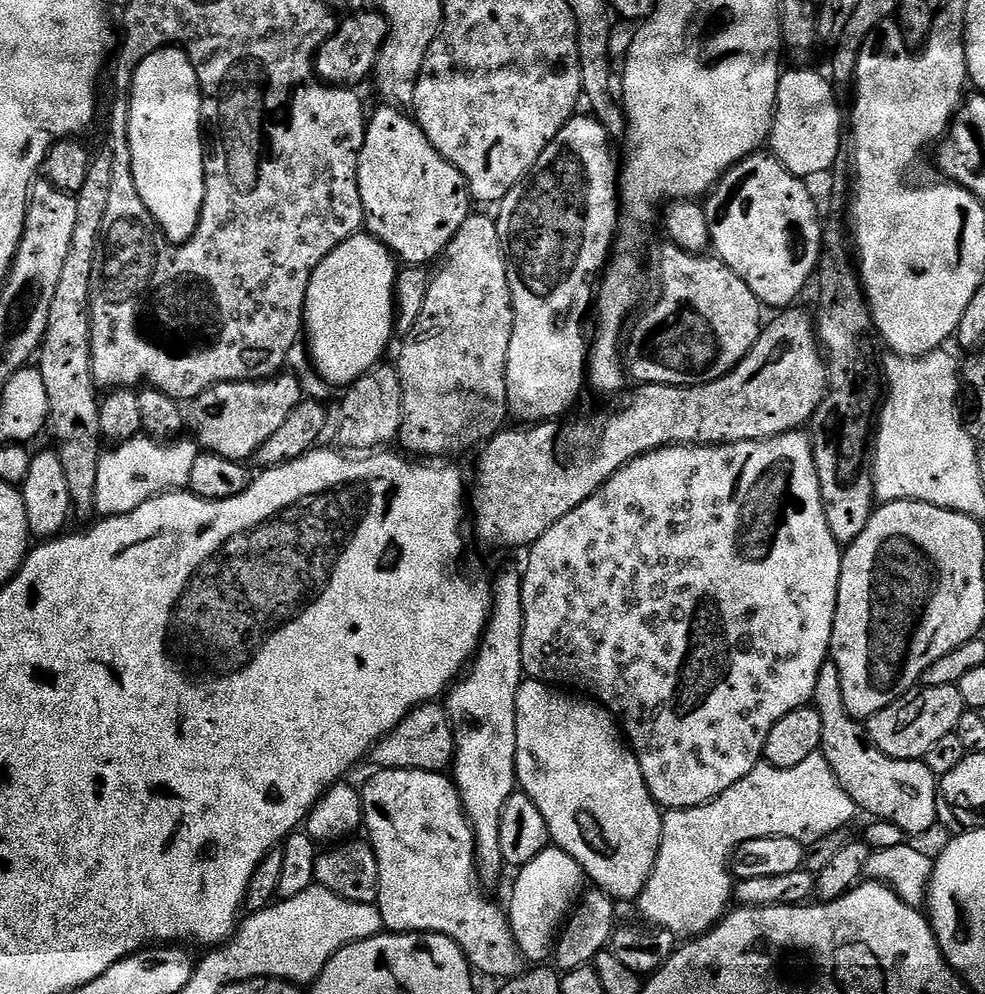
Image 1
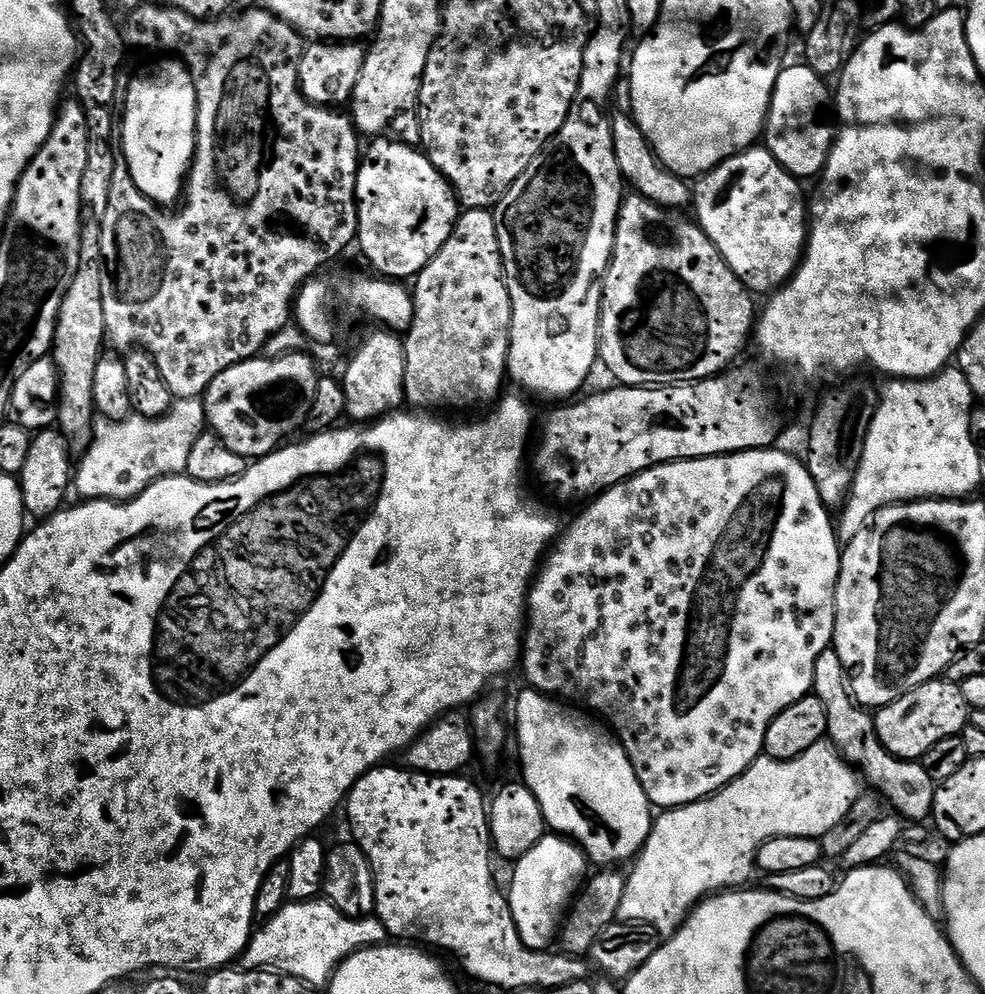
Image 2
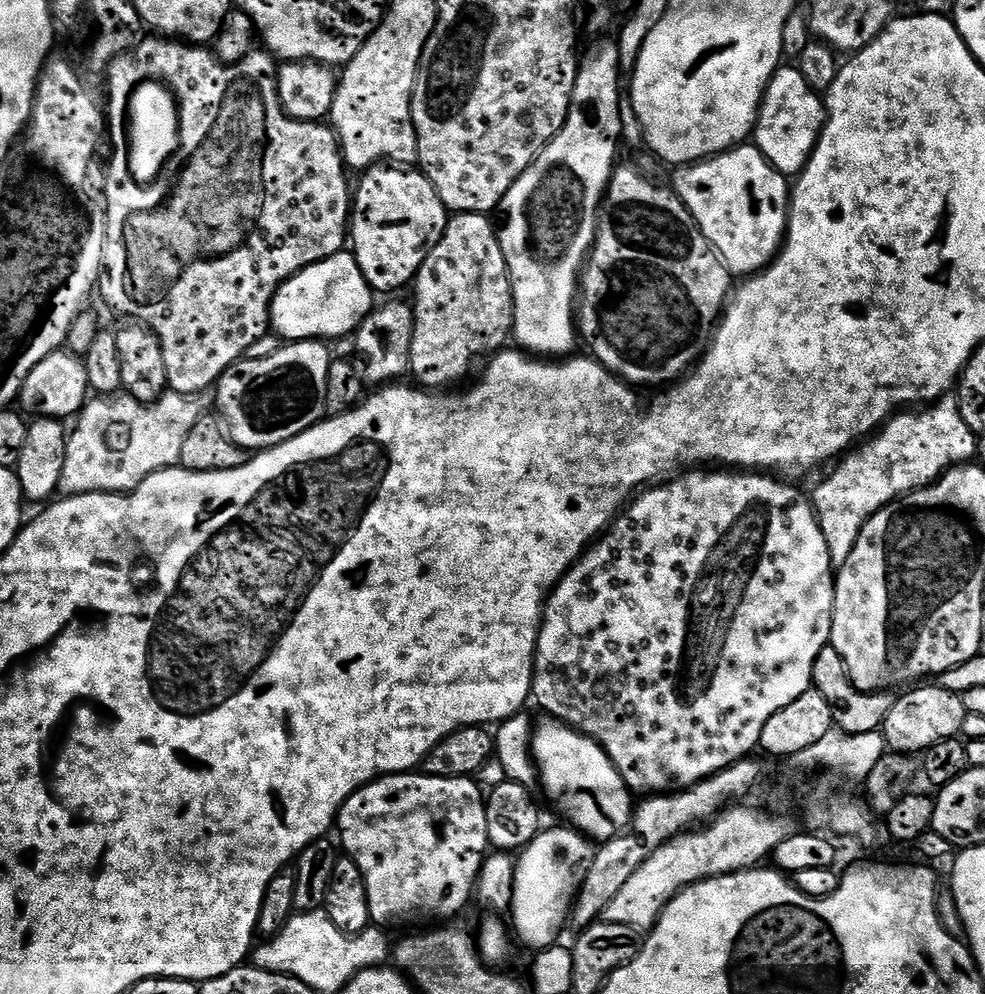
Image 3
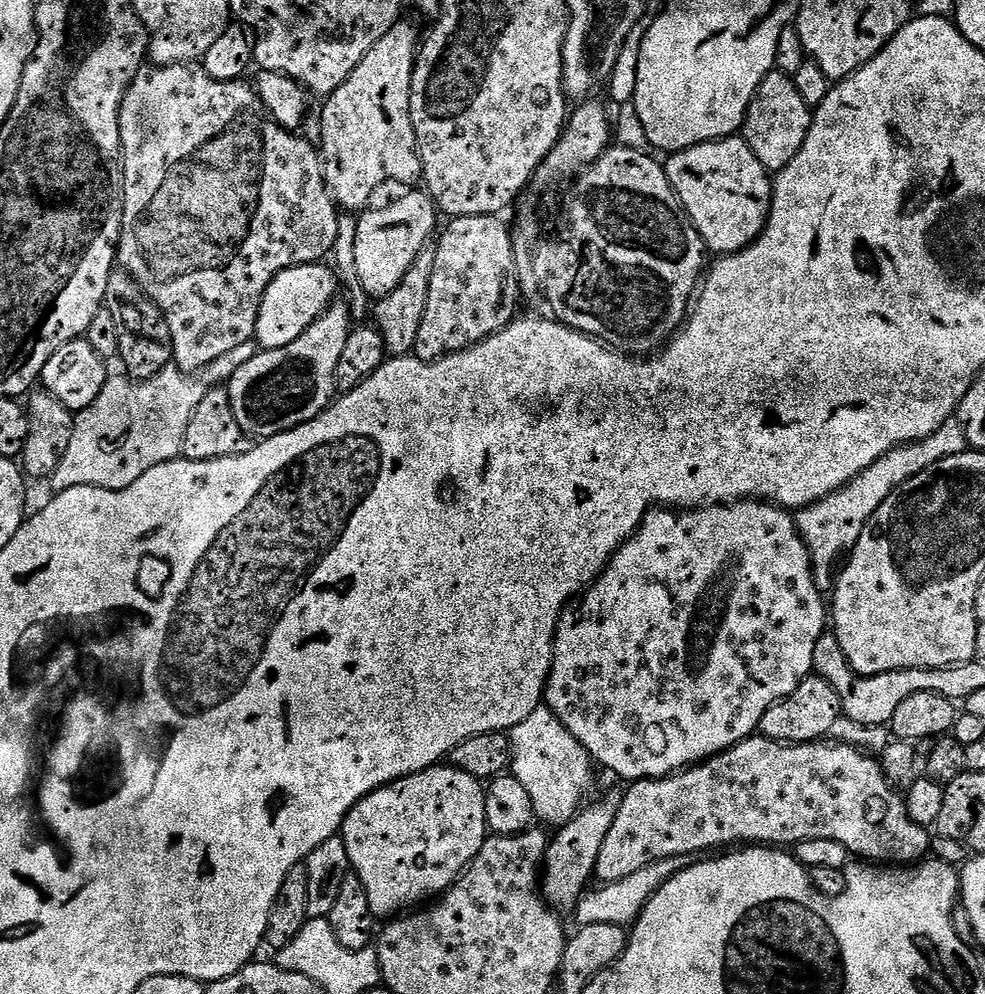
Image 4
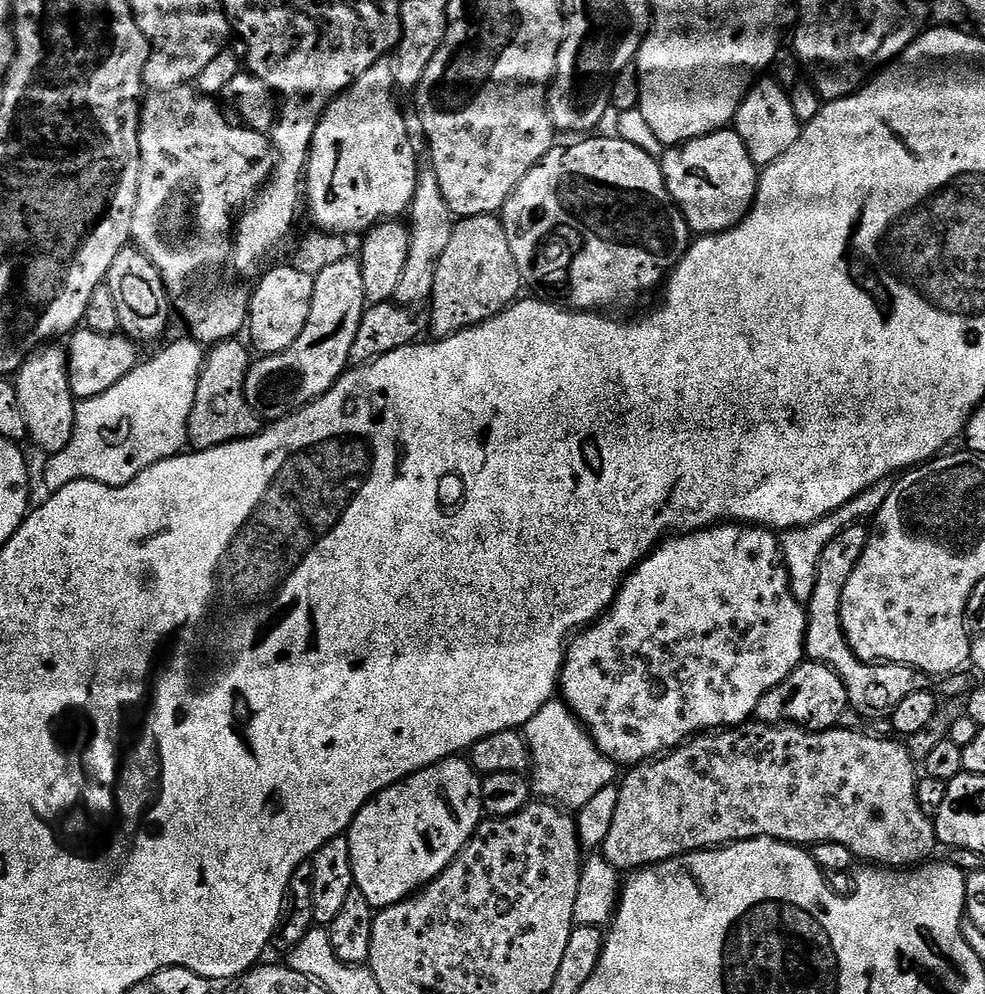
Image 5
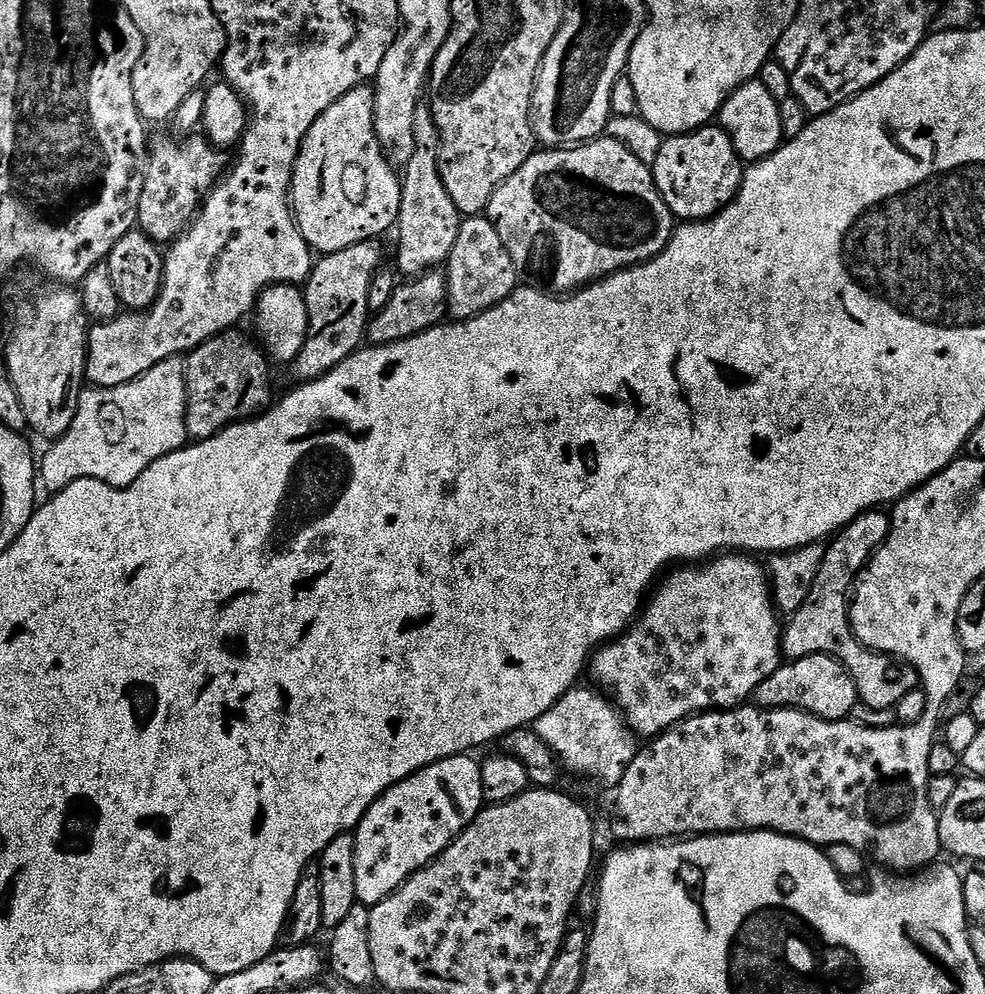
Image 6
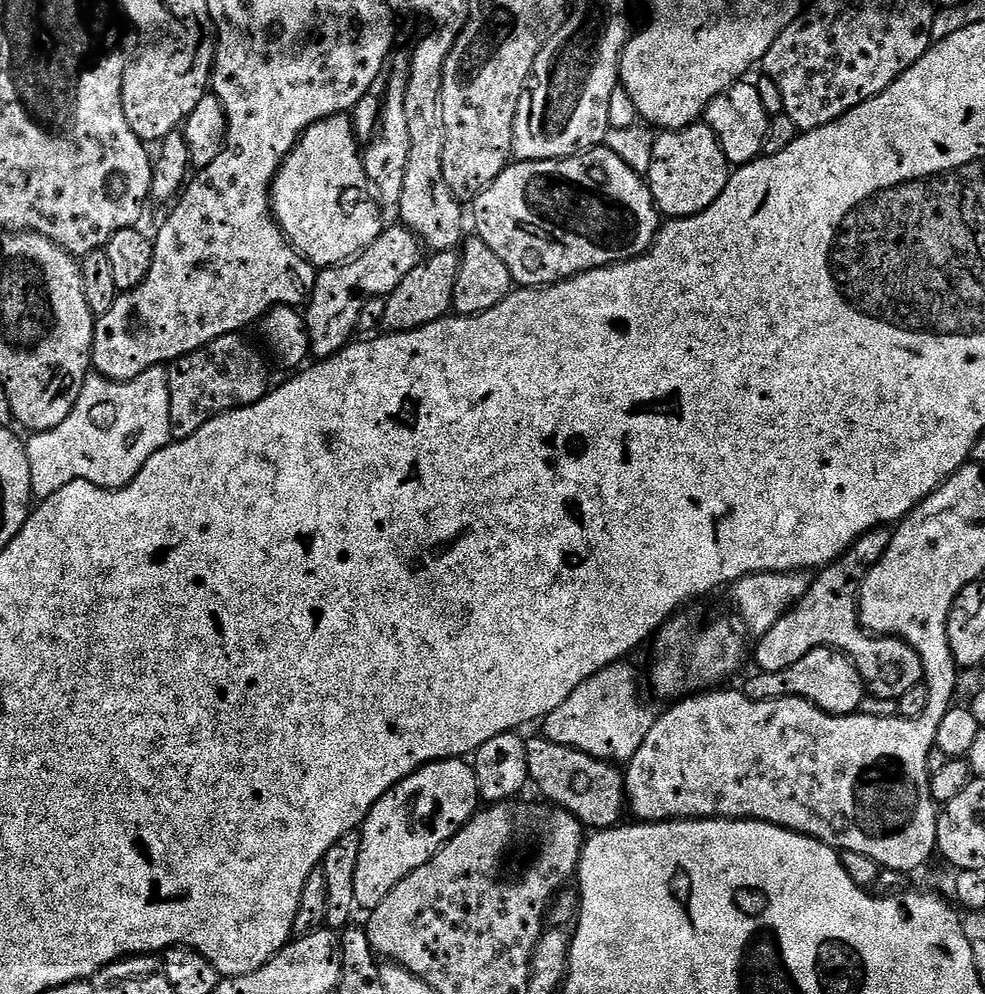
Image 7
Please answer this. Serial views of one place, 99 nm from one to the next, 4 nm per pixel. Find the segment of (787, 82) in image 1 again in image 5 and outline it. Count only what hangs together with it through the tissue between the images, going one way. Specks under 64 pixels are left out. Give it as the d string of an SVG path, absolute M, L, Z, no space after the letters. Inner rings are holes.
M761 78L753 84L742 106L738 106L734 121L734 130L738 138L742 138L742 146L746 146L757 166L767 166L782 158L782 154L786 154L786 150L798 142L801 127L794 115L794 108L790 106L788 89L771 78Z

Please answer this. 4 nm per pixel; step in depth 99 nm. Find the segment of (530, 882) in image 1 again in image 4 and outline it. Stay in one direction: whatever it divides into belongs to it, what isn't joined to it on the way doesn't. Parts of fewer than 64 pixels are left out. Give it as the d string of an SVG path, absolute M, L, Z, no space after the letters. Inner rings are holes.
M610 789L604 800L598 801L597 804L589 803L577 812L569 824L559 829L555 833L556 836L553 835L549 839L548 853L542 861L542 895L551 907L561 913L571 913L575 909L580 897L589 887L588 879L591 881L595 877L598 850L602 850L602 842L606 834L610 834L614 818L618 818L618 806L622 806L623 797L624 792L621 789Z

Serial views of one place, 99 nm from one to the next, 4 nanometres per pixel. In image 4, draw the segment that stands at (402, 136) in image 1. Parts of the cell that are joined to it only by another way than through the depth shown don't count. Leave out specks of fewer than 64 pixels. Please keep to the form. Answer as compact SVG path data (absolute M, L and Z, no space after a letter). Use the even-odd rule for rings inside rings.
M416 190L405 191L408 192L405 196L398 197L393 204L388 204L385 208L372 206L359 213L356 237L352 240L352 264L356 267L357 282L371 298L390 294L390 290L394 290L394 286L398 286L398 282L406 278L406 270L414 266L414 258L418 258L421 250L429 247L430 241L437 235L436 203L427 191L412 191Z

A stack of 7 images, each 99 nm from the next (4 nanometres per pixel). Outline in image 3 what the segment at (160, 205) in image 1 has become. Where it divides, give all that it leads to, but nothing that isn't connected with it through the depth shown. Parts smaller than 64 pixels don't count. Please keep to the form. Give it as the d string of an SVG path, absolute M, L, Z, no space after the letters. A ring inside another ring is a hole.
M159 81L139 84L129 100L129 155L131 174L140 183L152 183L179 151L179 105L170 88Z

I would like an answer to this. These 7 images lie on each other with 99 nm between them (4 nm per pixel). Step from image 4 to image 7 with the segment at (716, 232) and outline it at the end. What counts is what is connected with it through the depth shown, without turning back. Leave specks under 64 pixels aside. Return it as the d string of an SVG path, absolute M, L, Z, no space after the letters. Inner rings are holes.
M697 122L689 128L664 130L654 142L654 158L646 177L656 206L665 217L693 216L706 210L726 190L730 165L714 130Z

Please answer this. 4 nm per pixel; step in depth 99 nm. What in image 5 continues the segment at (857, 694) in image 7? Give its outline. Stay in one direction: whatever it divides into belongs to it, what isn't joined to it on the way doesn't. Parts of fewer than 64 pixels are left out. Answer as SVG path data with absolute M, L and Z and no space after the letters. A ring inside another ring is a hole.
M805 659L804 663L799 664L785 680L778 682L778 686L774 686L774 690L770 690L770 694L762 697L762 702L758 702L756 707L755 719L761 724L799 726L810 732L825 732L828 729L835 729L840 724L842 714L849 711L849 708L846 686L842 686L842 678L838 678L835 670L816 660Z

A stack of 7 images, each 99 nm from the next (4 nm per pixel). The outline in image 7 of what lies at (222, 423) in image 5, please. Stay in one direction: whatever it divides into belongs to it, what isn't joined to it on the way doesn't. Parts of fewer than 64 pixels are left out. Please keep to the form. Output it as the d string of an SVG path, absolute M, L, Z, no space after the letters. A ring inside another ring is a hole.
M240 334L223 336L167 365L173 441L190 438L190 434L202 430L206 422L223 412L245 408L268 395L268 364L263 354L242 337Z

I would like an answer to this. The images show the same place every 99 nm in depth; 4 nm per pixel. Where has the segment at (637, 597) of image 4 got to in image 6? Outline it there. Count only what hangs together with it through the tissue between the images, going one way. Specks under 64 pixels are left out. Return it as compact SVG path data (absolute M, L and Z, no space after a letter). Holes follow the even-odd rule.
M720 554L699 566L669 571L632 627L596 649L590 661L590 676L592 672L599 691L611 697L637 737L655 738L701 712L741 707L780 668L782 620L780 624L765 569L756 560L748 554Z

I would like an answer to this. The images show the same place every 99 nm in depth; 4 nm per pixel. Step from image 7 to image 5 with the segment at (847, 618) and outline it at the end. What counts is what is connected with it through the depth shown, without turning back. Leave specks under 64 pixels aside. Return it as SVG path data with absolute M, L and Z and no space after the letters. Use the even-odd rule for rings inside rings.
M860 522L851 524L846 530L834 534L826 550L822 550L818 562L818 586L814 586L814 598L810 598L806 605L808 629L804 655L809 660L830 666L838 678L842 678L851 711L858 713L865 721L886 720L891 718L894 710L898 710L898 705L905 698L910 698L910 694L925 691L930 680L923 672L918 672L903 662L873 662L858 658L842 630L842 590L846 590L850 574L854 574L854 566L858 566L866 550L870 532L864 527Z

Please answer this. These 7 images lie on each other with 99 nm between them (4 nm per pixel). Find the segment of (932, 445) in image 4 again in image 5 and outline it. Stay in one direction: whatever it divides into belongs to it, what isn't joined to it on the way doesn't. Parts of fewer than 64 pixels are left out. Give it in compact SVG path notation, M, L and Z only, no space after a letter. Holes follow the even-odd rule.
M888 482L875 484L873 488L866 489L858 498L846 502L846 506L826 514L826 518L808 524L805 528L789 528L780 536L780 552L784 555L790 590L794 594L794 598L798 598L800 604L806 606L810 602L810 598L814 598L814 586L818 586L818 562L822 550L826 550L830 538L834 538L834 534L846 530L851 524L867 521L867 516L868 519L875 517L882 502L886 502L891 489L892 484Z

